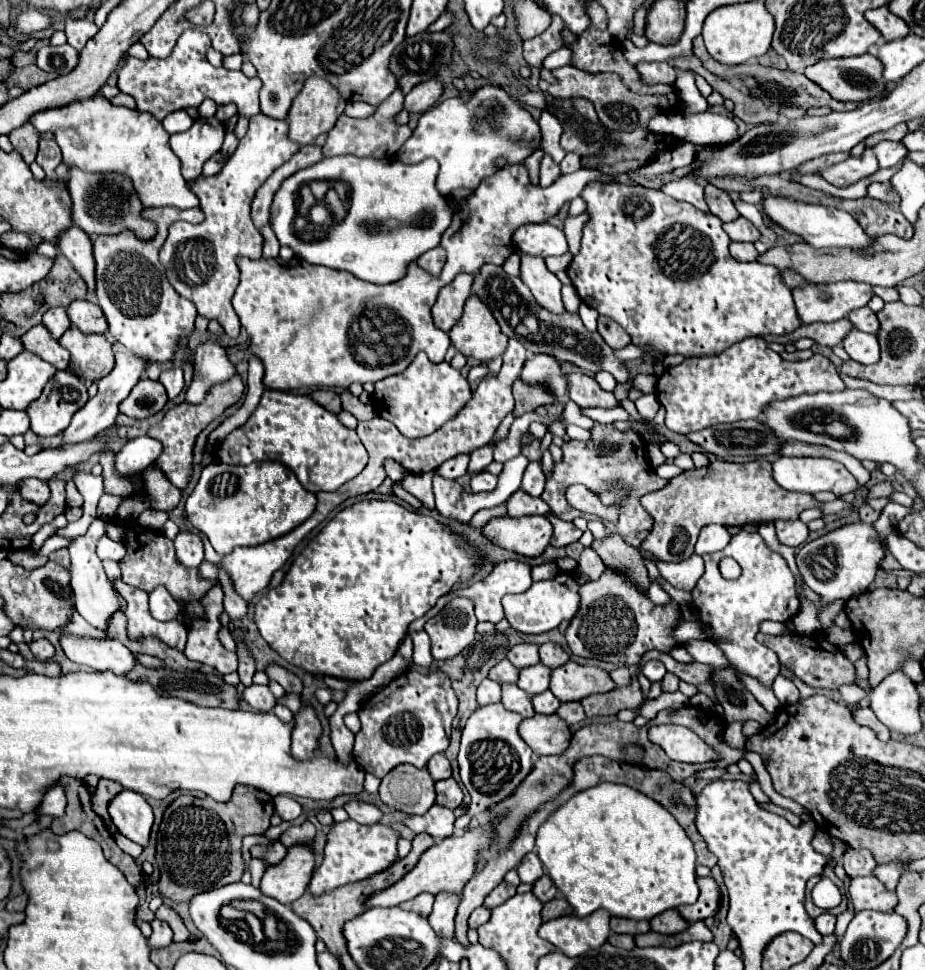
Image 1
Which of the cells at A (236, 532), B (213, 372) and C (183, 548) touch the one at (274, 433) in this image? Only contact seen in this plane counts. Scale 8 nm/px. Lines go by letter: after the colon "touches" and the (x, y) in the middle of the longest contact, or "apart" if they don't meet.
A: touches (284, 466)
B: apart
C: apart

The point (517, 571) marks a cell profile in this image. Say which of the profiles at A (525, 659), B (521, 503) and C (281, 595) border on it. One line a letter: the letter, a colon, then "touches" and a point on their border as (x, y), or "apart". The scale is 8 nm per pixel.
A: apart
B: apart
C: touches (436, 601)

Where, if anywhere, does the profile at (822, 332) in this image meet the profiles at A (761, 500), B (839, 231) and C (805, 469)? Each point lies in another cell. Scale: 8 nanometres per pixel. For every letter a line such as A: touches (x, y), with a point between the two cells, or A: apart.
A: apart
B: apart
C: apart

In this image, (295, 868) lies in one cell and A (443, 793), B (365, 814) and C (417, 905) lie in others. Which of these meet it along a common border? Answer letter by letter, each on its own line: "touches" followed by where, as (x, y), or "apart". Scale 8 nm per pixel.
A: apart
B: apart
C: apart

